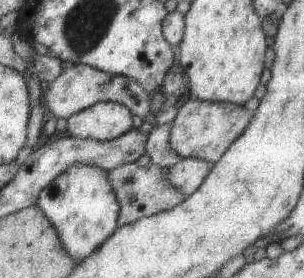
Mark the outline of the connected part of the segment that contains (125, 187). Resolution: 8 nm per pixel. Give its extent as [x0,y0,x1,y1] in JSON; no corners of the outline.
[107,162,186,227]

